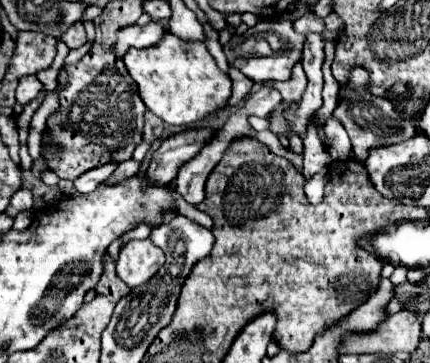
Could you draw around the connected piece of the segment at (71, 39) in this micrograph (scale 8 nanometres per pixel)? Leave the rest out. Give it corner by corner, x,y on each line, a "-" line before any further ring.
81,22
73,24
65,34
61,34
61,40
73,50
73,48
81,48
85,42
87,42
87,36
85,36
85,28

